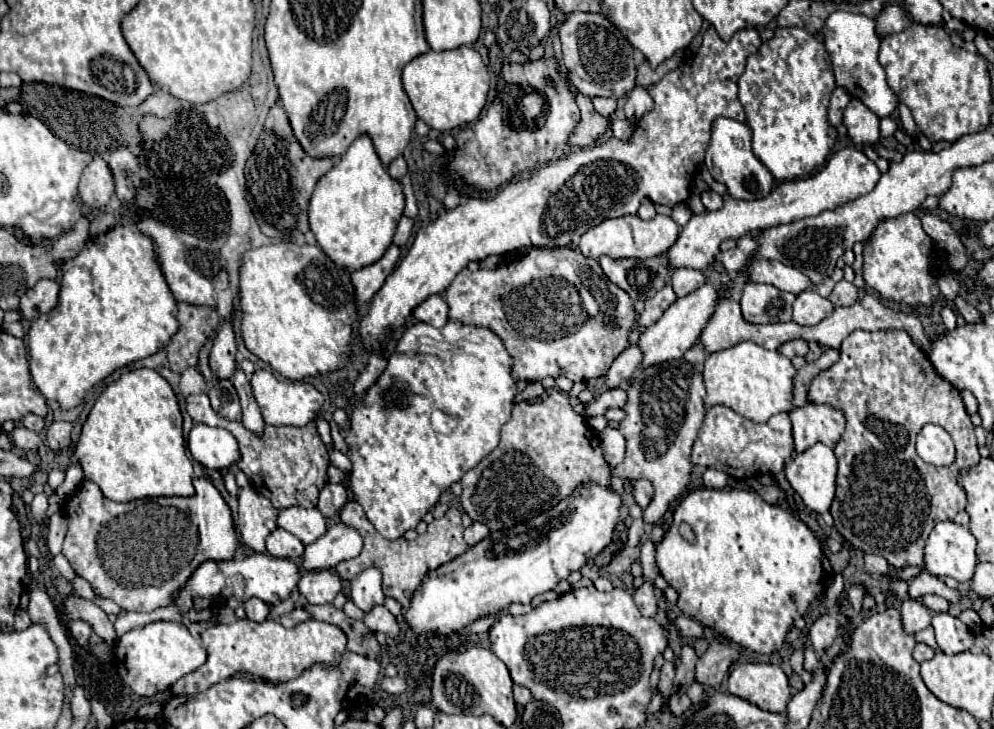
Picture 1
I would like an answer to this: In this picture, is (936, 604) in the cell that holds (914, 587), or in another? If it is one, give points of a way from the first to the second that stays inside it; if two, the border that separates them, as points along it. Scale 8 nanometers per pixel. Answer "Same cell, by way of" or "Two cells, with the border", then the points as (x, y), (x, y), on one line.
Two cells, with the border (921, 599), (928, 594), (932, 594), (945, 598), (950, 603)

